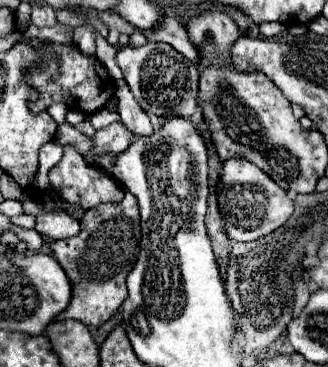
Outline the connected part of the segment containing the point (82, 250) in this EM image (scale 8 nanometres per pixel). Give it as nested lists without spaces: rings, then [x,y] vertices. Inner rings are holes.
[[[126,192],[120,204],[100,204],[84,212],[82,230],[76,238],[66,238],[50,242],[54,258],[64,268],[70,286],[72,300],[56,320],[80,320],[86,326],[100,326],[110,316],[114,316],[120,304],[126,300],[126,276],[132,272],[138,260],[138,242],[140,242],[140,212],[136,198]]]

